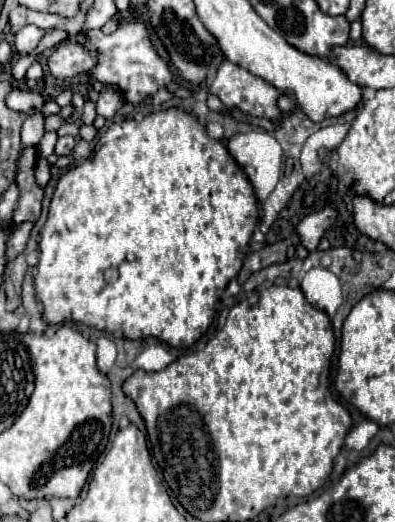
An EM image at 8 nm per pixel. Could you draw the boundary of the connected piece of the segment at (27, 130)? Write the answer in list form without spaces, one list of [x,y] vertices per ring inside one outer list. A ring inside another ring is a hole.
[[[32,108],[26,112],[26,120],[22,124],[22,148],[28,148],[30,144],[38,146],[42,134],[44,134],[44,116],[40,110]]]

